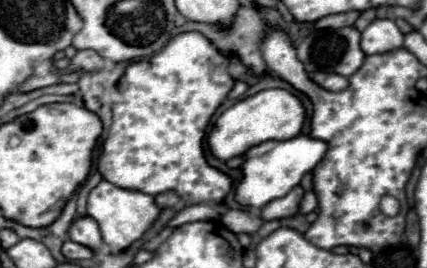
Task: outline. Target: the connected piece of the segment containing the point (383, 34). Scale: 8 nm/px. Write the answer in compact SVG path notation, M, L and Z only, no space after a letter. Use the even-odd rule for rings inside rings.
M376 19L364 31L360 47L366 55L392 53L404 45L404 33L390 19Z

